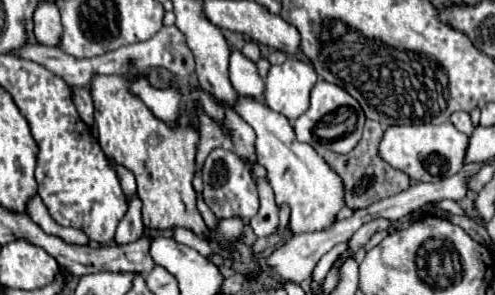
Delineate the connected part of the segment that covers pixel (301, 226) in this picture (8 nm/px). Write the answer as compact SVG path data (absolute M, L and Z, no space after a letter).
M239 98L235 112L239 112L239 116L257 132L257 162L267 170L267 180L275 192L277 204L287 202L291 208L291 232L315 232L335 224L335 216L345 204L343 182L327 166L327 162L309 144L295 138L295 132L285 116L273 112L265 104L251 98Z

